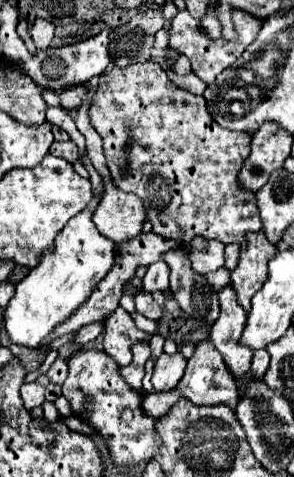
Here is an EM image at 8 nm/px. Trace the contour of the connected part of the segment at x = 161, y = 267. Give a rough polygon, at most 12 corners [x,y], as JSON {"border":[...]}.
{"border":[[149,264],[139,292],[153,294],[169,288],[169,266]]}

